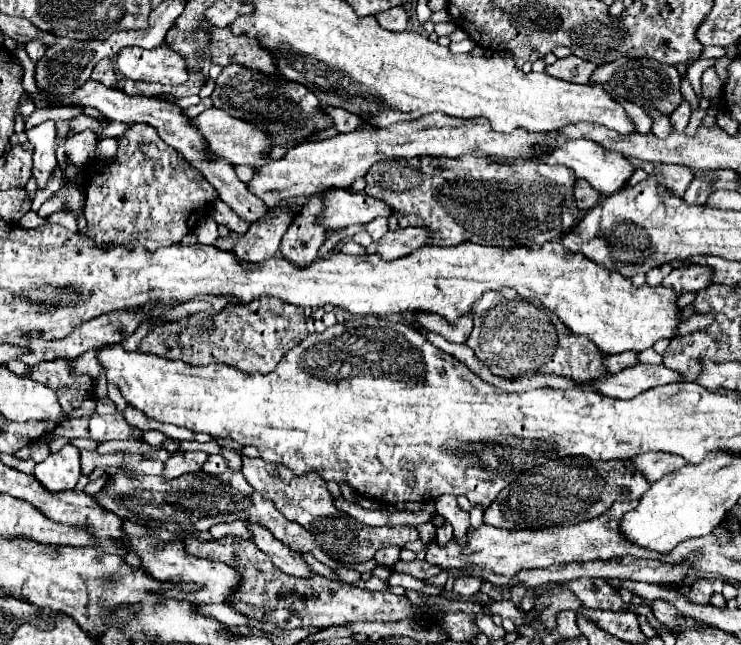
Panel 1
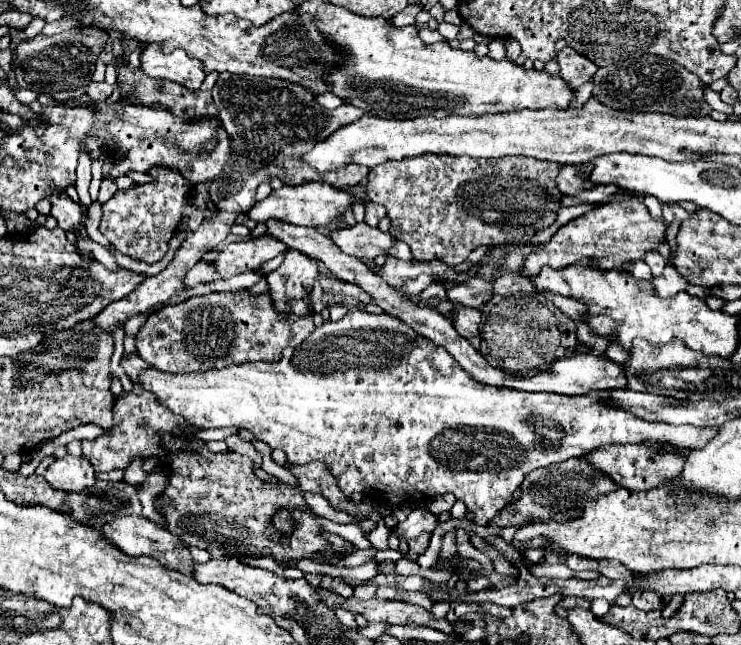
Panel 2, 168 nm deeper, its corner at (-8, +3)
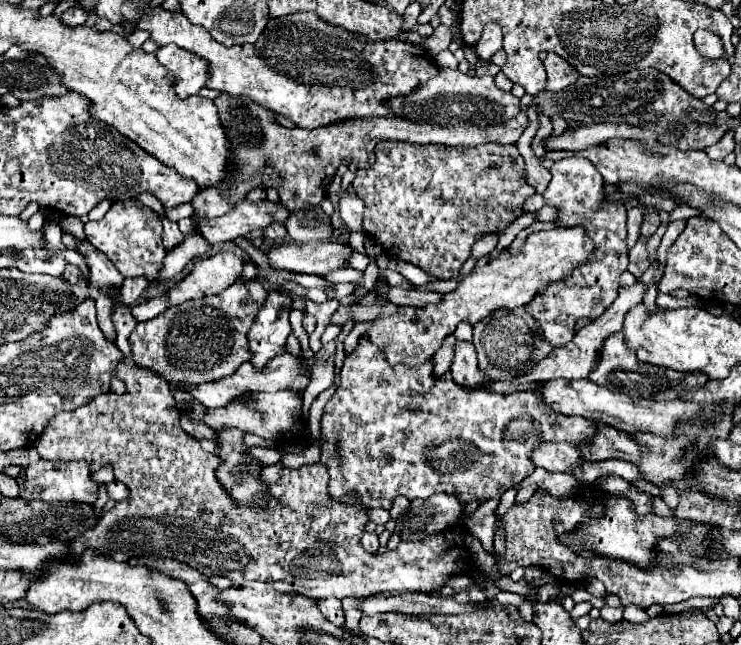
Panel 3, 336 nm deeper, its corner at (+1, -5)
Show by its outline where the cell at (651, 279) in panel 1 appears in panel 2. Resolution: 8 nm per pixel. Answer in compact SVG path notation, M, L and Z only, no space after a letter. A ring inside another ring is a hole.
M648 252L648 254L644 256L644 262L650 266L650 270L652 270L654 276L662 274L662 270L664 270L666 264L668 264L668 260L666 260L660 252Z

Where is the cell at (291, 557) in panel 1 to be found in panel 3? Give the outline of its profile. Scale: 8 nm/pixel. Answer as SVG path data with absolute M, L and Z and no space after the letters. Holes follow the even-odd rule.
M325 598L325 600L317 600L319 610L323 612L323 616L333 622L335 626L343 626L345 624L345 612L341 608L341 600L337 598Z

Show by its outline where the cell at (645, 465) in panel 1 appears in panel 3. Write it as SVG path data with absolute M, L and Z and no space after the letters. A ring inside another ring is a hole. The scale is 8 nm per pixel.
M541 442L541 446L533 450L533 464L545 468L551 474L571 472L571 466L575 462L583 462L581 454L567 442Z

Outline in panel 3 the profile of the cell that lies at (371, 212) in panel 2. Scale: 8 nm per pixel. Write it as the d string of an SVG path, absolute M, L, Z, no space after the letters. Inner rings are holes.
M345 192L339 198L339 212L349 230L359 230L363 218L363 202L355 192Z

